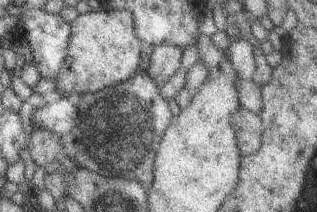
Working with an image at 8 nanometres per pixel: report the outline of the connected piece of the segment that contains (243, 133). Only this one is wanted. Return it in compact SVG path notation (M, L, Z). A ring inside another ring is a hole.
M239 107L230 117L230 127L234 129L236 147L242 155L254 153L260 147L262 127L259 114Z

